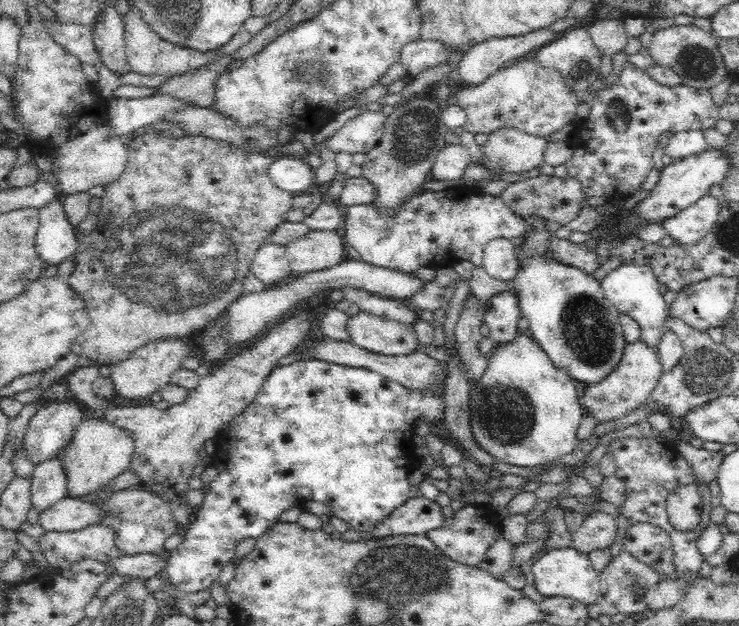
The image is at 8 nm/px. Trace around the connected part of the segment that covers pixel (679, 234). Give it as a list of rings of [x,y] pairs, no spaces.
[[[708,193],[680,213],[676,213],[676,216],[656,223],[666,230],[666,236],[671,236],[675,240],[674,244],[693,245],[714,228],[718,212],[720,201]]]

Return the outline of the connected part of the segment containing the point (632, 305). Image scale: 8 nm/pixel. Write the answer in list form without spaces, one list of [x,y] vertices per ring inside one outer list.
[[[622,263],[604,276],[601,288],[608,302],[611,302],[621,313],[631,316],[640,325],[640,341],[648,343],[649,347],[656,348],[662,335],[668,332],[665,320],[669,314],[664,295],[660,293],[661,284],[656,279],[652,268],[648,265]]]

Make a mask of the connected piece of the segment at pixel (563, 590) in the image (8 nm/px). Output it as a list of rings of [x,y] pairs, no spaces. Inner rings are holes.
[[[562,548],[546,552],[531,567],[537,591],[544,597],[562,596],[574,599],[585,605],[597,602],[601,591],[599,572],[594,570],[589,556],[574,548]]]

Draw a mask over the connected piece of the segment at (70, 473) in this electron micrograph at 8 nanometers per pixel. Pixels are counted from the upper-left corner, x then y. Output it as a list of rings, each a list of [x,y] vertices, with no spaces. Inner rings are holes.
[[[88,416],[74,429],[72,440],[62,454],[63,469],[66,471],[67,496],[75,497],[98,491],[113,478],[123,474],[131,463],[134,450],[132,437],[123,428]]]

